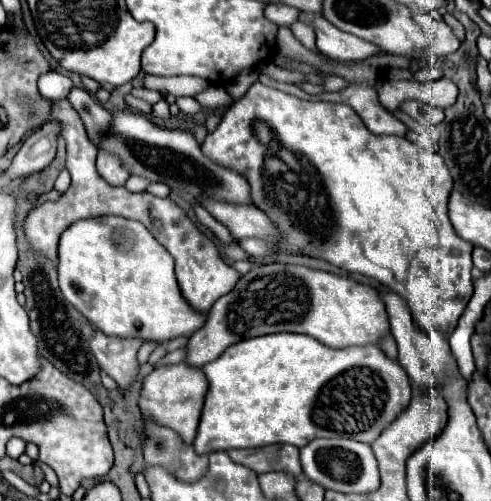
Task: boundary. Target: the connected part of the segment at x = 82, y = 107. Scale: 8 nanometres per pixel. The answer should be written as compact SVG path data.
M73 88L71 94L69 94L69 102L71 106L79 112L83 124L85 124L85 130L87 130L87 136L91 138L93 144L99 144L101 138L105 136L105 132L109 130L109 124L111 124L111 114L85 90L81 88Z

